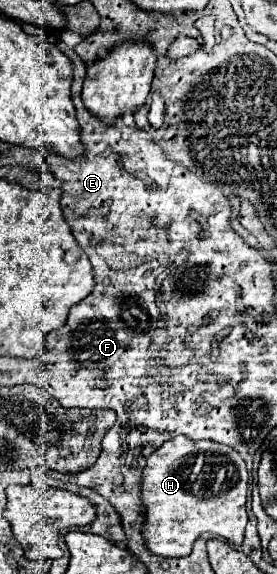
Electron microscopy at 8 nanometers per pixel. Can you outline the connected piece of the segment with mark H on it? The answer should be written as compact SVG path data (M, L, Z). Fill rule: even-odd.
M182 435L166 441L148 457L146 467L140 475L140 499L144 507L142 535L148 551L160 557L184 557L192 551L192 543L206 531L214 533L216 537L224 537L234 545L240 545L248 523L248 515L244 509L246 489L246 463L232 447L214 441L192 441Z

